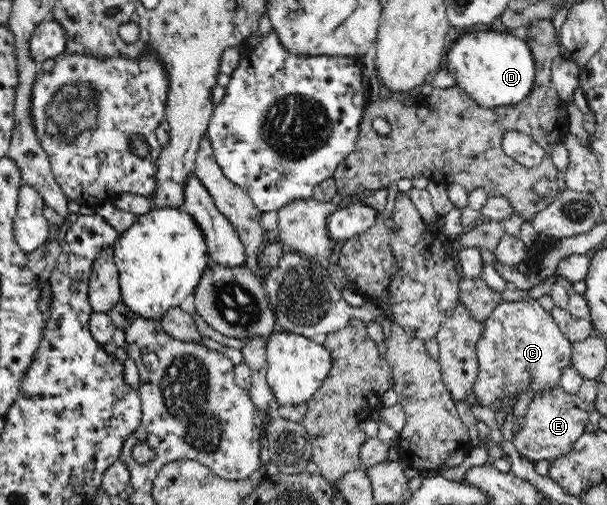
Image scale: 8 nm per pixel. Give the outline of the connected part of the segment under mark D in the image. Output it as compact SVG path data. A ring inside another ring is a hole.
M500 27L480 32L468 31L461 38L456 38L445 62L459 86L486 108L526 101L537 74L537 65L526 41Z

